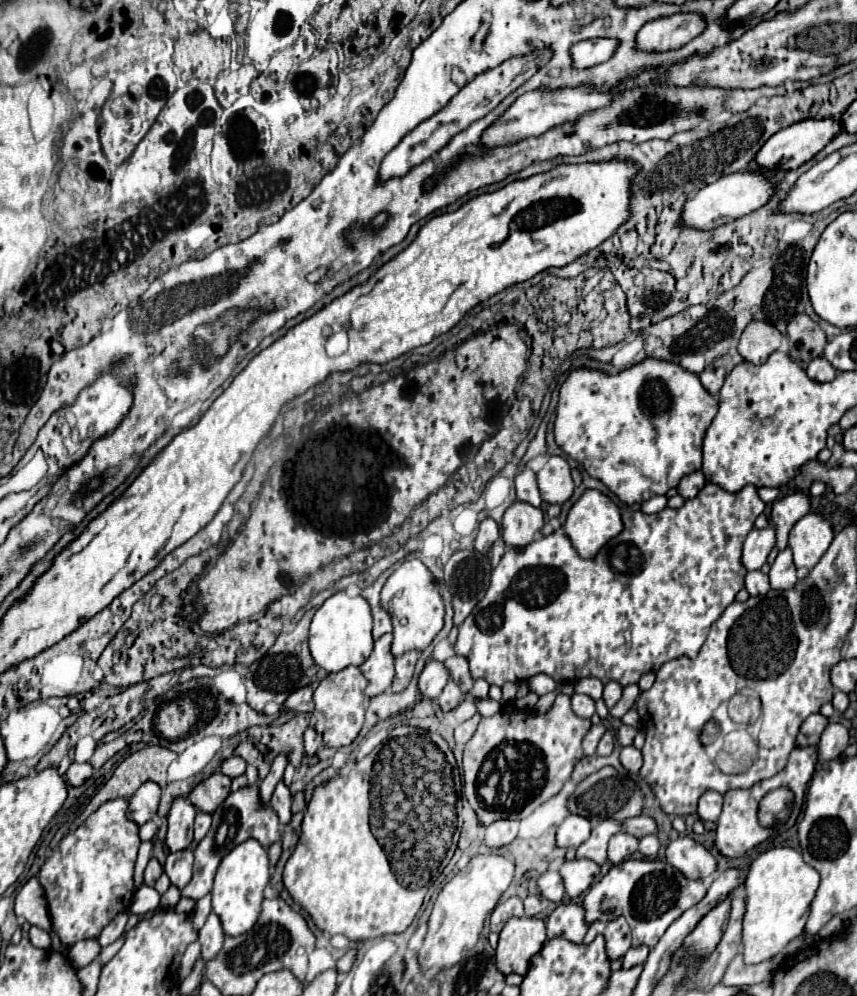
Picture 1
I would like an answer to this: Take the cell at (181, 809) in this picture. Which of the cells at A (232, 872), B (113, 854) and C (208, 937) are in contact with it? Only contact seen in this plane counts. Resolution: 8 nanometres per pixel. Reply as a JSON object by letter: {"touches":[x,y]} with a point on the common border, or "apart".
{"A":"apart","B":"apart","C":"apart"}

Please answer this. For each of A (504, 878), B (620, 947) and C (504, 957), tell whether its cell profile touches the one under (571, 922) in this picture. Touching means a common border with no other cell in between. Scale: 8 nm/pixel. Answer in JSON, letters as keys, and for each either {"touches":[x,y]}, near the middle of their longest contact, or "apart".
{"A":"apart","B":{"touches":[585,934]},"C":{"touches":[545,928]}}

